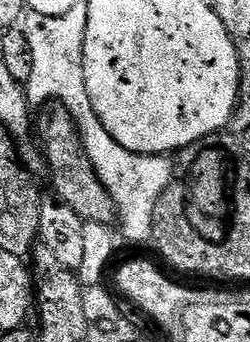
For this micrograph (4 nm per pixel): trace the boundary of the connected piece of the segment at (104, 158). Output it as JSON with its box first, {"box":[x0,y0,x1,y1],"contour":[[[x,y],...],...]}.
{"box":[85,133,176,242],"contour":[[[97,133],[96,138],[85,141],[85,150],[100,183],[106,188],[115,206],[119,221],[122,220],[124,234],[132,242],[146,241],[151,232],[151,224],[159,205],[159,198],[176,171],[169,157],[136,154],[125,150],[112,139],[111,134]]]}

